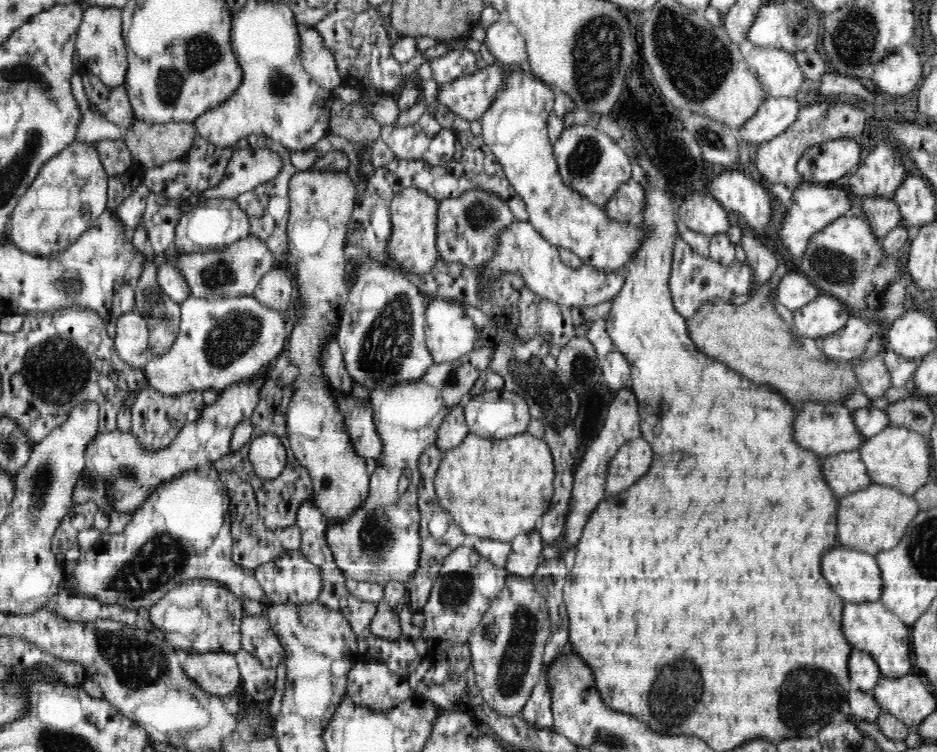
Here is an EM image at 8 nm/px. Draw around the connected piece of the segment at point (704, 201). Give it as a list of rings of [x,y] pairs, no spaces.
[[[702,191],[686,196],[679,206],[679,219],[682,227],[688,227],[709,238],[727,234],[730,230],[727,209]]]

